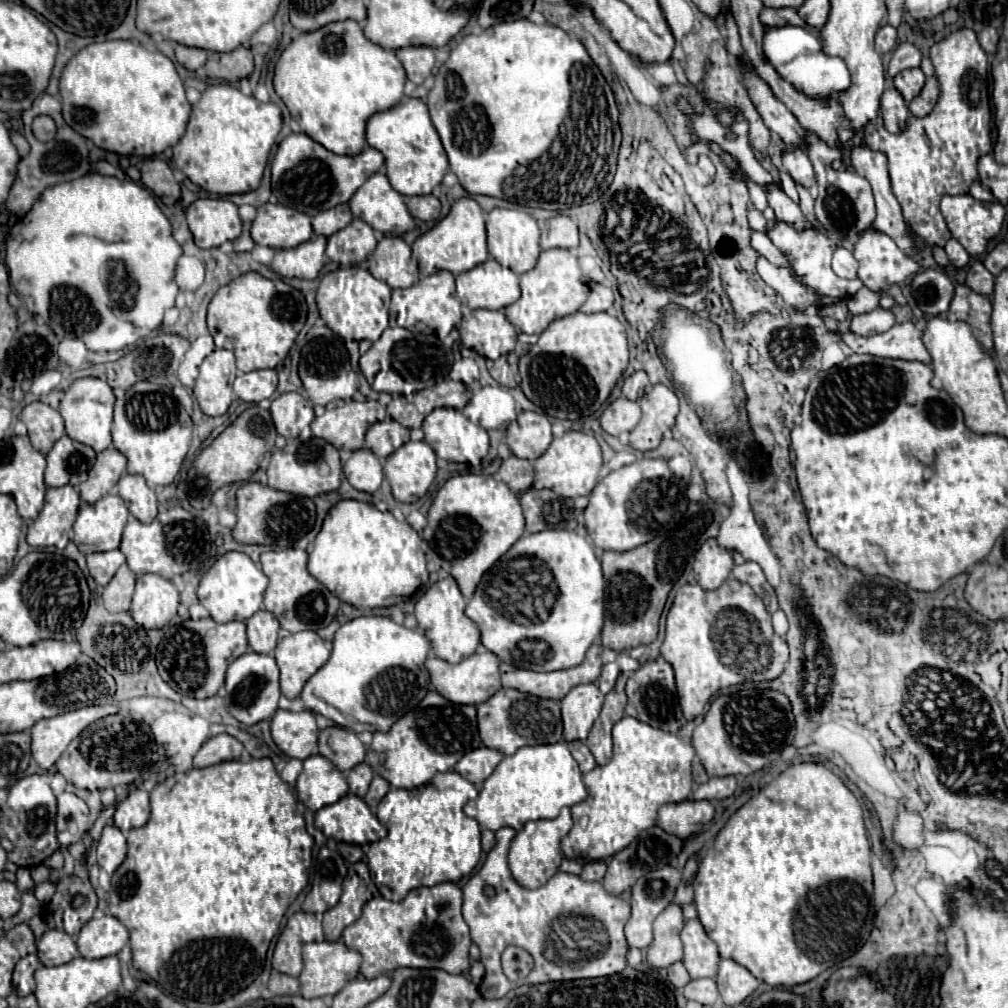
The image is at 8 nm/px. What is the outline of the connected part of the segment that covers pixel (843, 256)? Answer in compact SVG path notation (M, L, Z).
M838 247L834 253L834 259L832 259L832 269L838 277L854 279L858 273L858 261L854 259L854 255L848 249Z

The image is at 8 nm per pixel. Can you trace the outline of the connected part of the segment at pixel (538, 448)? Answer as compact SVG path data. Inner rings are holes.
M522 411L516 421L508 425L506 443L516 457L530 461L538 459L552 441L552 425L546 415L534 411Z

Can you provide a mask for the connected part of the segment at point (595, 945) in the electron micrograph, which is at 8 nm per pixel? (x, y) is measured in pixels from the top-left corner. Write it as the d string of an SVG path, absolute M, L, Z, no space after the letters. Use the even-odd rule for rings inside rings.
M510 827L496 831L494 849L488 853L482 869L474 873L462 889L462 915L470 927L472 943L480 947L480 961L486 967L484 981L478 987L480 995L484 999L500 999L518 985L508 981L500 969L500 955L508 945L518 945L534 957L534 969L524 979L526 985L622 973L628 951L624 925L630 917L630 905L622 897L606 893L596 881L588 883L578 875L562 871L538 889L518 885L508 867L508 849L514 835L516 831ZM484 887L494 887L496 895L486 895Z

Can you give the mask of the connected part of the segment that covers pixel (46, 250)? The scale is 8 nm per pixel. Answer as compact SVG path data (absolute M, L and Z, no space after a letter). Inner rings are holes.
M90 173L42 191L34 207L10 229L6 267L10 281L18 281L18 289L14 291L24 299L28 311L40 315L60 339L78 337L90 351L118 351L160 327L164 311L174 305L178 295L174 267L180 255L182 249L170 233L170 221L148 189L128 177L120 181L116 177ZM120 309L142 309L142 315L146 311L148 327L136 327L132 321L122 319L118 315Z

